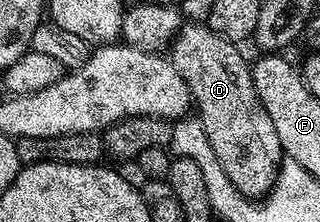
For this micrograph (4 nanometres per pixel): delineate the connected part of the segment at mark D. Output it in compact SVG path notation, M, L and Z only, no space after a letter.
M187 22L174 36L168 48L168 58L176 73L184 77L193 106L196 108L197 118L202 120L204 133L208 133L208 142L212 145L220 165L228 173L232 185L236 185L236 189L248 199L258 201L273 189L284 156L280 136L272 126L272 117L268 117L264 105L260 105L254 73L248 59L246 63L245 57L242 56L242 49L230 39L220 37L220 33L216 33L205 22Z

